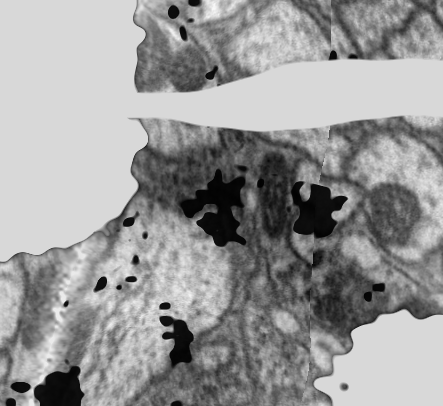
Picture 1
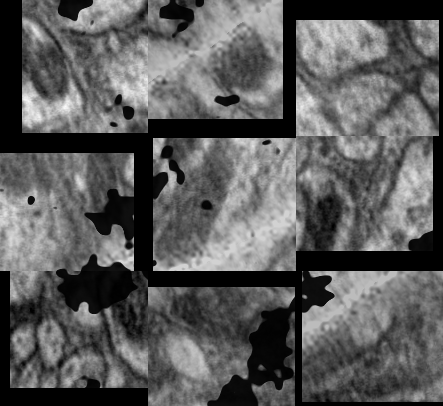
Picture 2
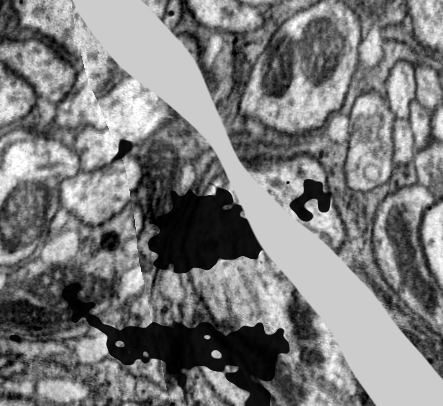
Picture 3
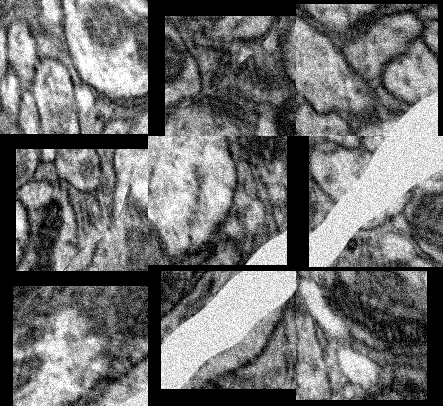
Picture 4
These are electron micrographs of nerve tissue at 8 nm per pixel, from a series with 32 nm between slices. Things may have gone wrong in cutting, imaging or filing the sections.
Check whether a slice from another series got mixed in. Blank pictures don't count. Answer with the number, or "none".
none

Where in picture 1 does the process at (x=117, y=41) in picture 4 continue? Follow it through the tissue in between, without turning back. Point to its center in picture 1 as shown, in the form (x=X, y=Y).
(x=154, y=69)

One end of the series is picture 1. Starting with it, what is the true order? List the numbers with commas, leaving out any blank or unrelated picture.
1, 2, 3, 4

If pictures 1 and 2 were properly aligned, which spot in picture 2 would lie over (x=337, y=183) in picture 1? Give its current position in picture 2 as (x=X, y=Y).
(x=166, y=40)

